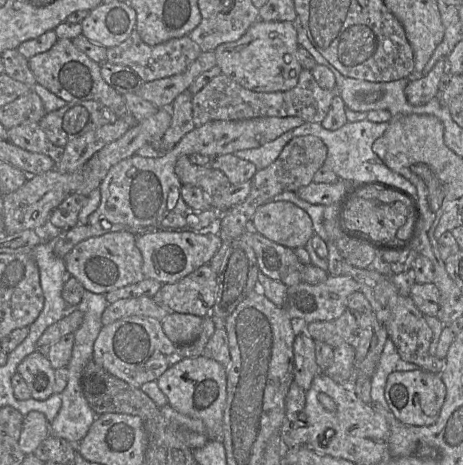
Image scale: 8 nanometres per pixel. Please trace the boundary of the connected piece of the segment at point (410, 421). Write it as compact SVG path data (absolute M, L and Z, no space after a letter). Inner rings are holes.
M422 369L390 373L384 390L390 411L396 419L408 426L433 425L439 417L446 394L446 386L441 376Z

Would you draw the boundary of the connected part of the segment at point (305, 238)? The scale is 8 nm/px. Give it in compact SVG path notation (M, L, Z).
M270 201L251 220L254 231L290 249L305 247L315 234L310 216L288 201Z

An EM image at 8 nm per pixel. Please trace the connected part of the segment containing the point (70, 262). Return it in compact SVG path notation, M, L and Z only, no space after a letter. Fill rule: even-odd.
M127 231L110 232L81 241L65 256L68 273L76 278L86 291L106 293L138 283L145 279L142 272L142 256L135 243L136 236Z

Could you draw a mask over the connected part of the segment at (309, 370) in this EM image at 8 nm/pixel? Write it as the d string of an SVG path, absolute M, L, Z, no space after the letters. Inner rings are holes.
M300 328L293 343L293 355L294 382L307 392L319 368L315 357L315 340Z

